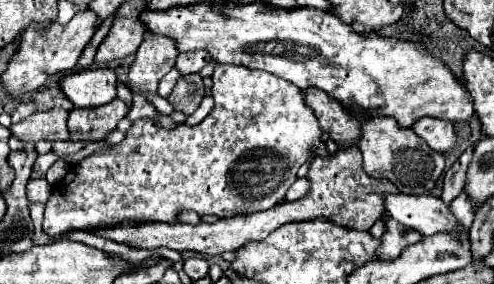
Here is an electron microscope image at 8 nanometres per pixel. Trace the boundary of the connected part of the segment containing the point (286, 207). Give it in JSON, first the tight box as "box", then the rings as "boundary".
{"box":[92,149,398,255],"boundary":[[[338,149],[332,157],[314,157],[308,171],[310,191],[294,201],[294,203],[282,203],[262,213],[252,215],[236,215],[232,219],[218,219],[216,223],[198,223],[198,225],[186,225],[186,223],[118,223],[116,227],[102,227],[100,231],[92,231],[94,235],[100,235],[104,239],[124,243],[134,249],[156,249],[156,247],[168,247],[176,251],[196,251],[202,255],[222,255],[226,251],[236,251],[248,241],[264,239],[274,229],[286,225],[286,223],[300,223],[300,221],[312,221],[312,219],[326,219],[334,225],[342,225],[348,229],[358,231],[370,231],[370,227],[384,215],[384,197],[388,193],[398,193],[396,187],[388,179],[372,179],[362,169],[362,155],[360,149]]]}

